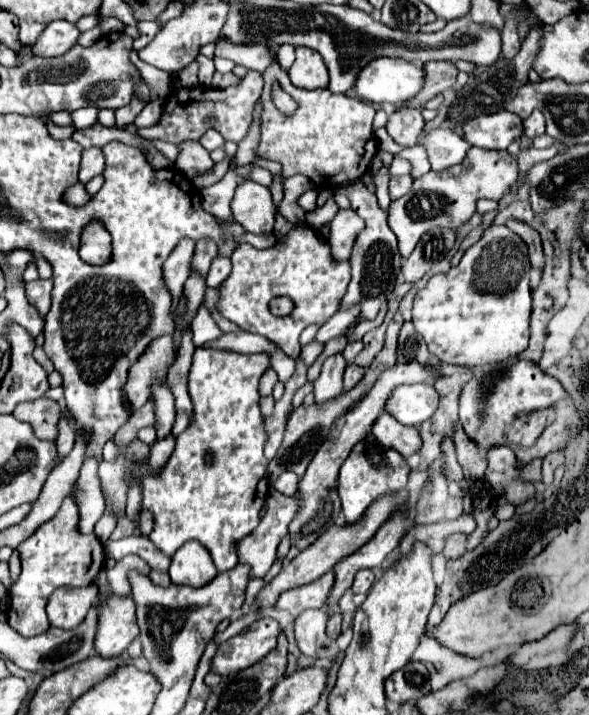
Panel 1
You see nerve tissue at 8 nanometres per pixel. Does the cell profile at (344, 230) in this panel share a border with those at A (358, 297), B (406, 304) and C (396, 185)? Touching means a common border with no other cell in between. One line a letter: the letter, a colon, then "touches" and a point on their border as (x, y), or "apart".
A: touches (357, 233)
B: apart
C: apart

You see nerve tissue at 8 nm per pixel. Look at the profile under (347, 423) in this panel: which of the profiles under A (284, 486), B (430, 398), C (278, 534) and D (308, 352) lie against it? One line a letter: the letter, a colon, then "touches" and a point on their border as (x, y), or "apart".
A: touches (297, 485)
B: touches (402, 384)
C: touches (293, 515)
D: apart

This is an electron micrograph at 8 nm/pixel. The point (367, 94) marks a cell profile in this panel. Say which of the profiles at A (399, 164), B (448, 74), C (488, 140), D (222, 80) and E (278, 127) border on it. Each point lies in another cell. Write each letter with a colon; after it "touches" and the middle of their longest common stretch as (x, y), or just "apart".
A: apart
B: touches (421, 87)
C: apart
D: apart
E: touches (365, 100)

